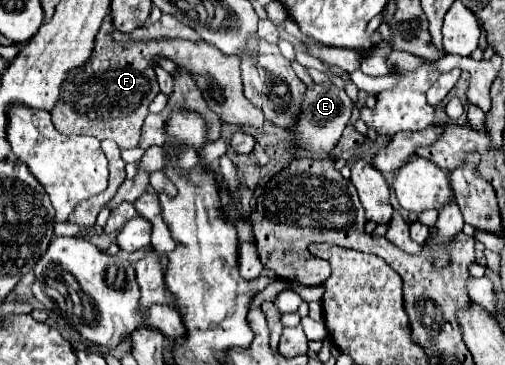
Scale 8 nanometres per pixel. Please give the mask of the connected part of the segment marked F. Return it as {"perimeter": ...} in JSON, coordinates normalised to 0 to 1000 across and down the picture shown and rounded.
{"perimeter":[[[208,58],[192,90],[192,123],[164,189],[137,200],[121,244],[121,271],[101,304],[105,342],[125,370],[180,370],[196,386],[220,381],[236,408],[263,408],[275,392],[279,342],[295,315],[295,282],[311,266],[315,233],[307,211],[307,178],[319,162],[354,167],[370,178],[382,222],[394,233],[402,271],[414,299],[426,304],[438,332],[461,342],[501,342],[517,348],[525,321],[501,293],[481,260],[473,156],[450,156],[434,134],[402,112],[374,112],[350,101],[311,101],[311,107],[259,107],[228,112],[224,63]]]}

